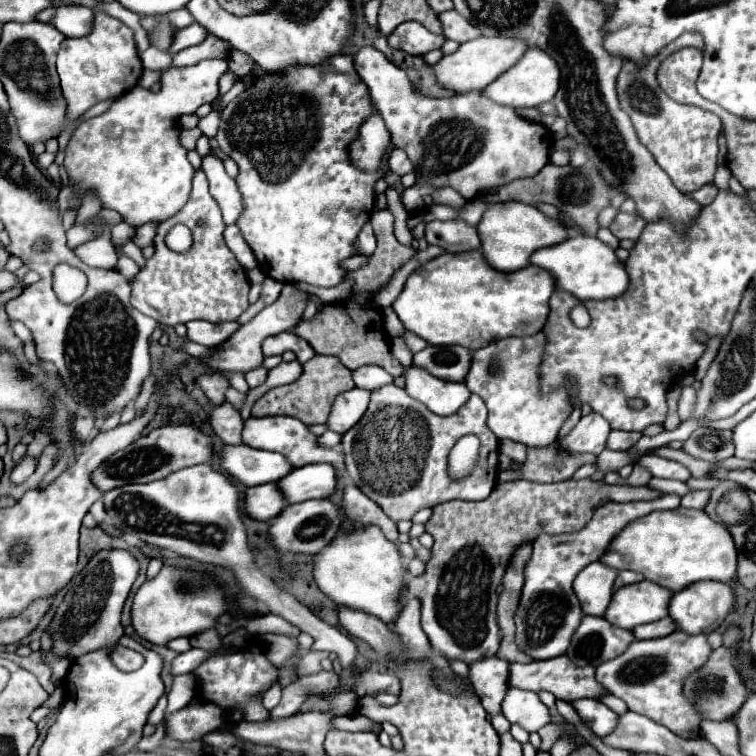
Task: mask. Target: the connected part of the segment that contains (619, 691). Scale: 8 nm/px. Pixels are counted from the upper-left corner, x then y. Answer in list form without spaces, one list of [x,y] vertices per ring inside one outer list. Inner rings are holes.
[[[674,631],[668,637],[634,641],[622,655],[596,667],[596,681],[612,695],[622,699],[630,711],[642,713],[656,723],[668,727],[682,739],[690,739],[692,731],[700,727],[700,711],[684,695],[684,681],[700,671],[712,653],[706,635],[688,635]]]

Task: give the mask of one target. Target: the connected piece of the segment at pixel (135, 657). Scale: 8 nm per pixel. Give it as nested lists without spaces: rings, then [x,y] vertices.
[[[116,647],[112,653],[112,659],[114,659],[114,665],[122,671],[136,671],[144,663],[144,657],[140,653],[126,647]]]

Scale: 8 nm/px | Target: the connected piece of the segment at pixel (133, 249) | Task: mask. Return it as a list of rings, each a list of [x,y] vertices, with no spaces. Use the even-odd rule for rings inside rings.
[[[128,241],[128,243],[122,245],[122,247],[118,247],[116,253],[118,253],[118,255],[128,255],[128,257],[132,257],[140,267],[144,267],[144,263],[146,263],[144,257],[142,257],[142,251],[140,251],[132,241]]]

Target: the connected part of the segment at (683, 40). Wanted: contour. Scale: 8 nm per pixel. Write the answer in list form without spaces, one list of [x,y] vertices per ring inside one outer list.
[[[684,33],[680,35],[676,41],[672,41],[668,47],[664,47],[660,53],[674,53],[682,47],[696,47],[696,49],[702,49],[704,47],[704,39],[700,37],[700,33]]]

